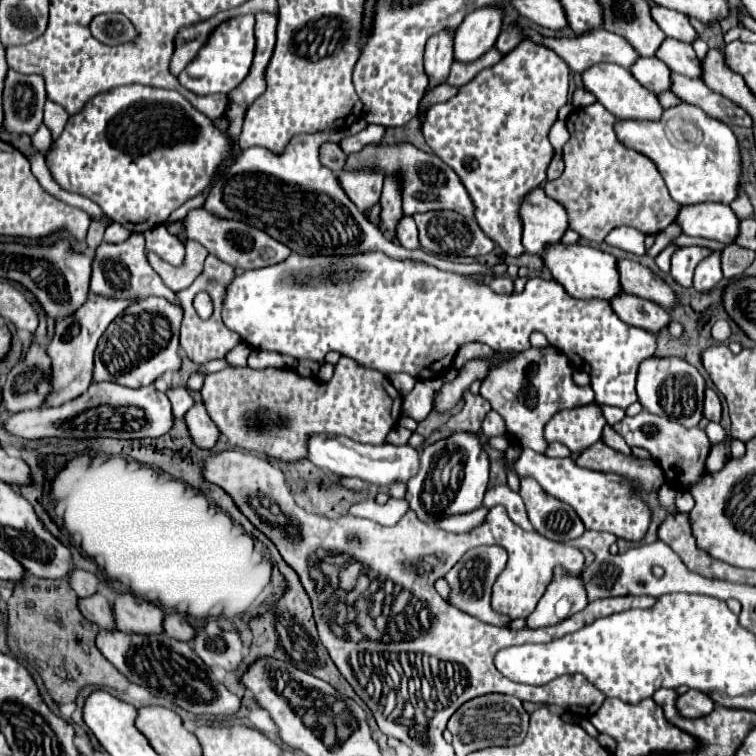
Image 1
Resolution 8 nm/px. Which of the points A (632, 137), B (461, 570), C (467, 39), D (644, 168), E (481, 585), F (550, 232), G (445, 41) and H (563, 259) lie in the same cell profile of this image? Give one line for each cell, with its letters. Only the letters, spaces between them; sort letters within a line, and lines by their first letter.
A
B E
C
D
F
G
H

